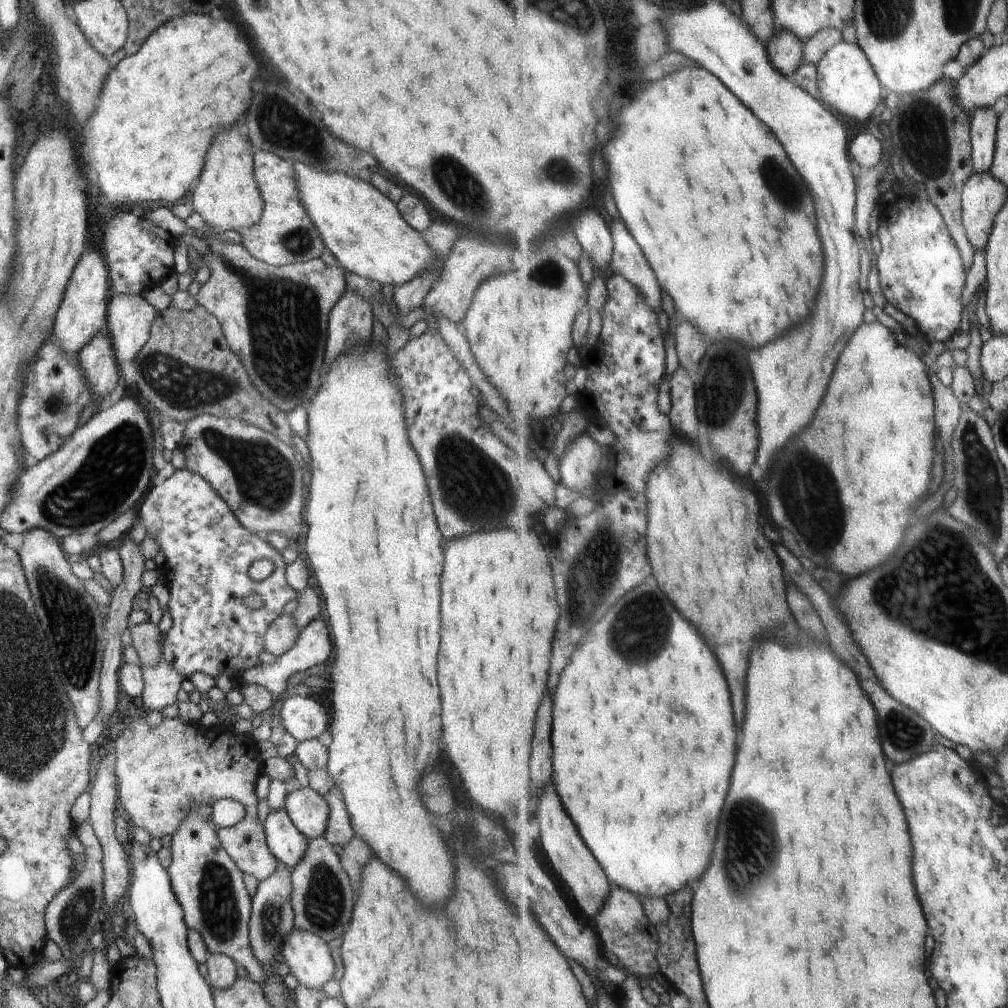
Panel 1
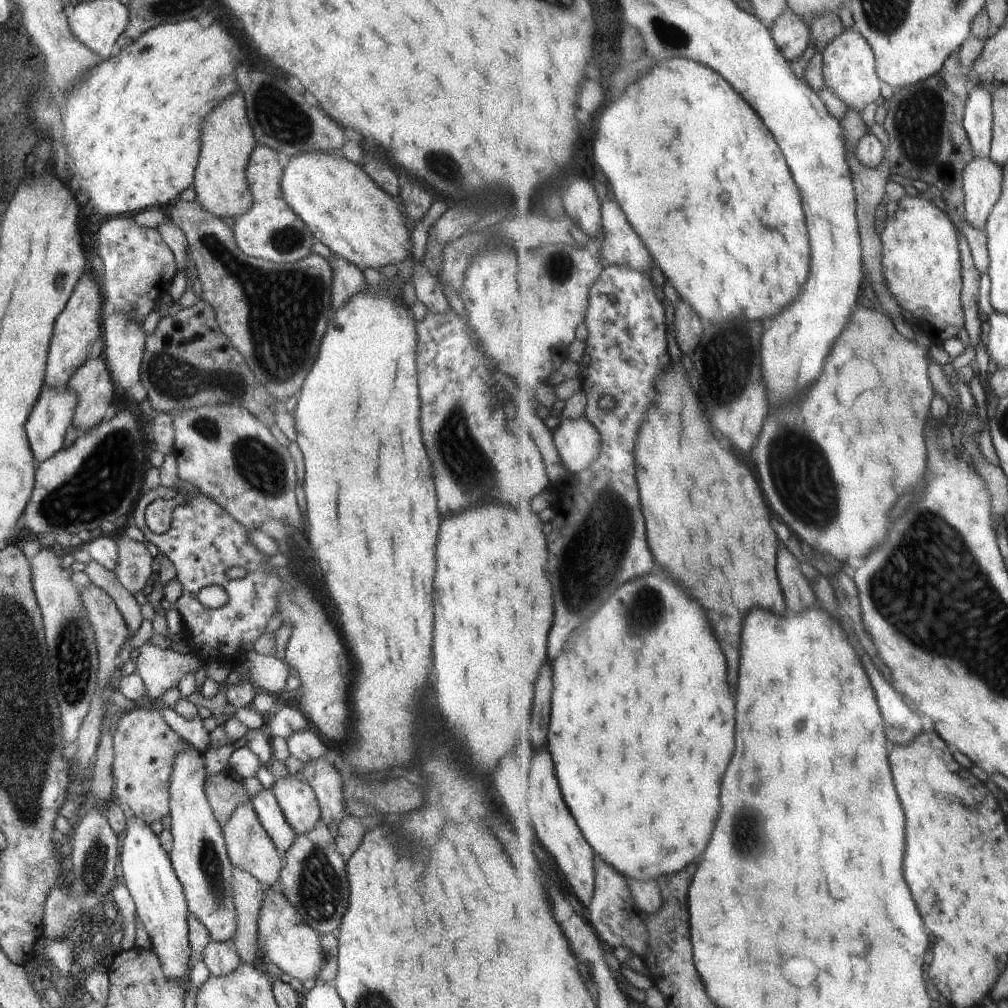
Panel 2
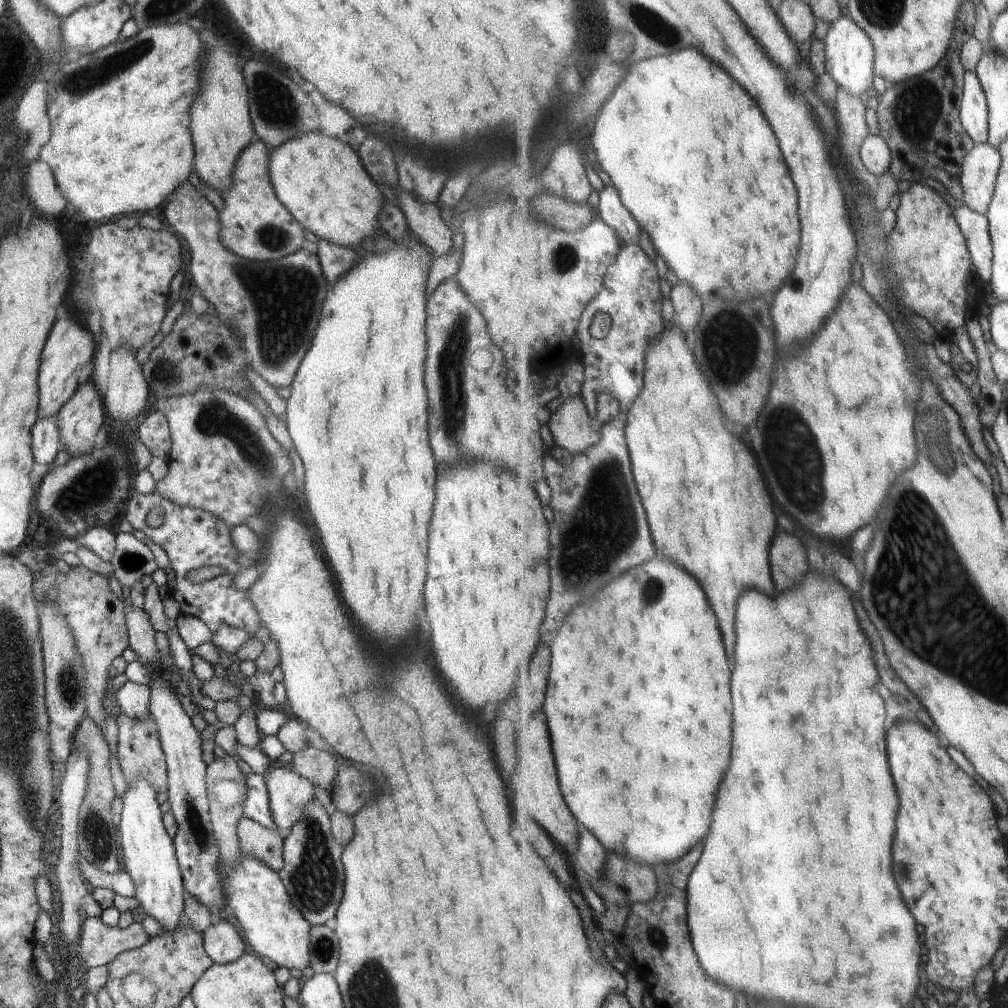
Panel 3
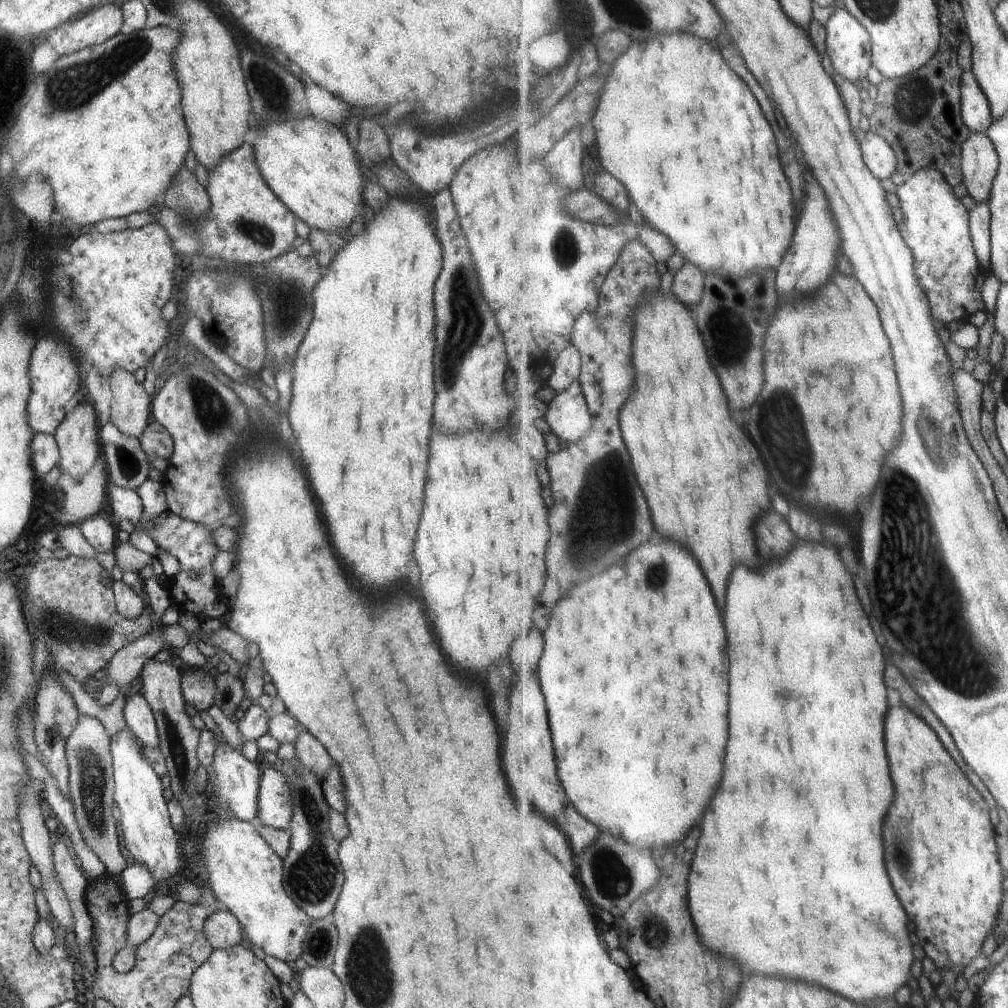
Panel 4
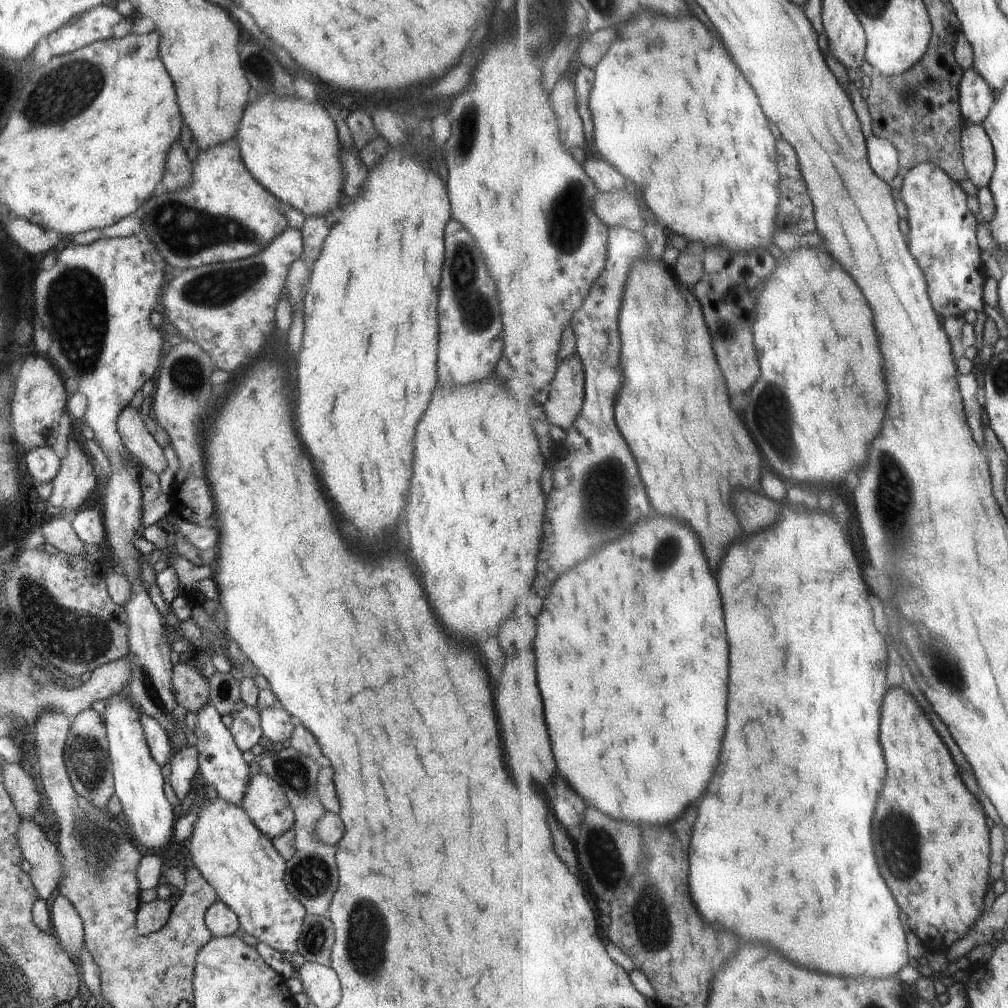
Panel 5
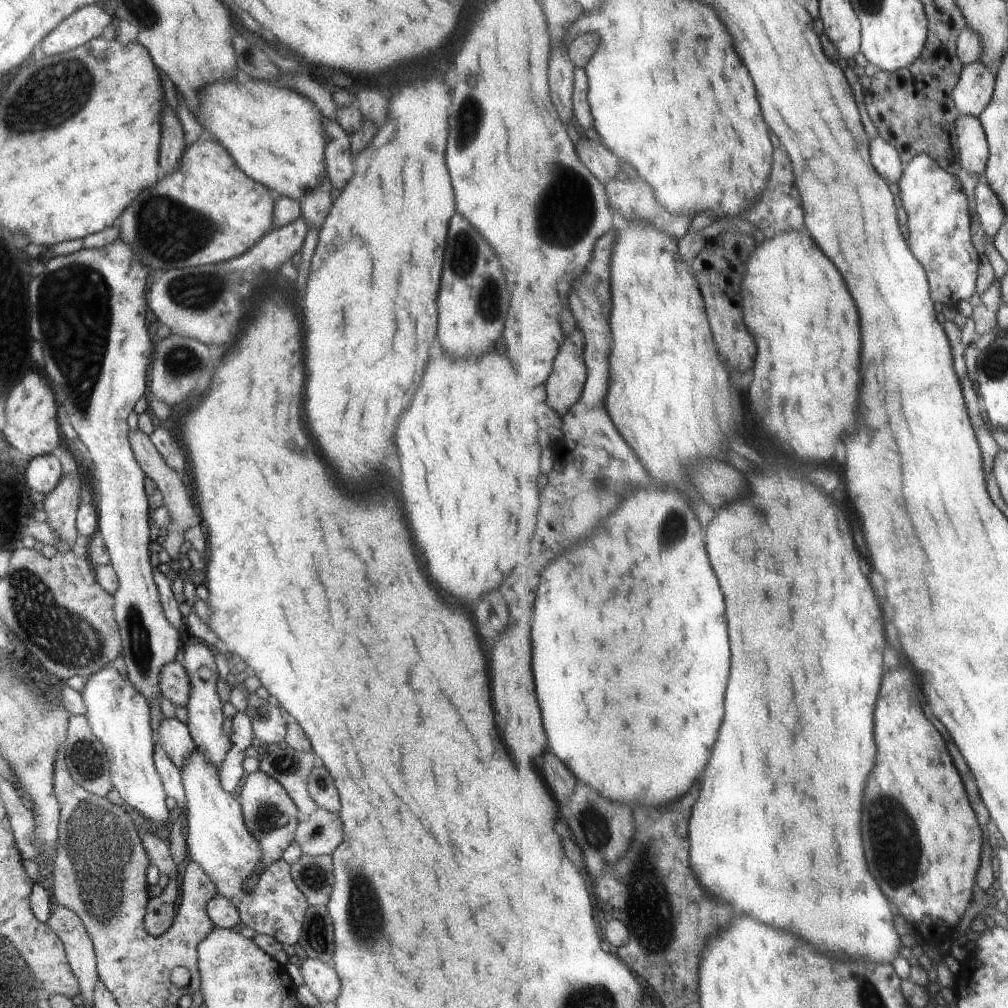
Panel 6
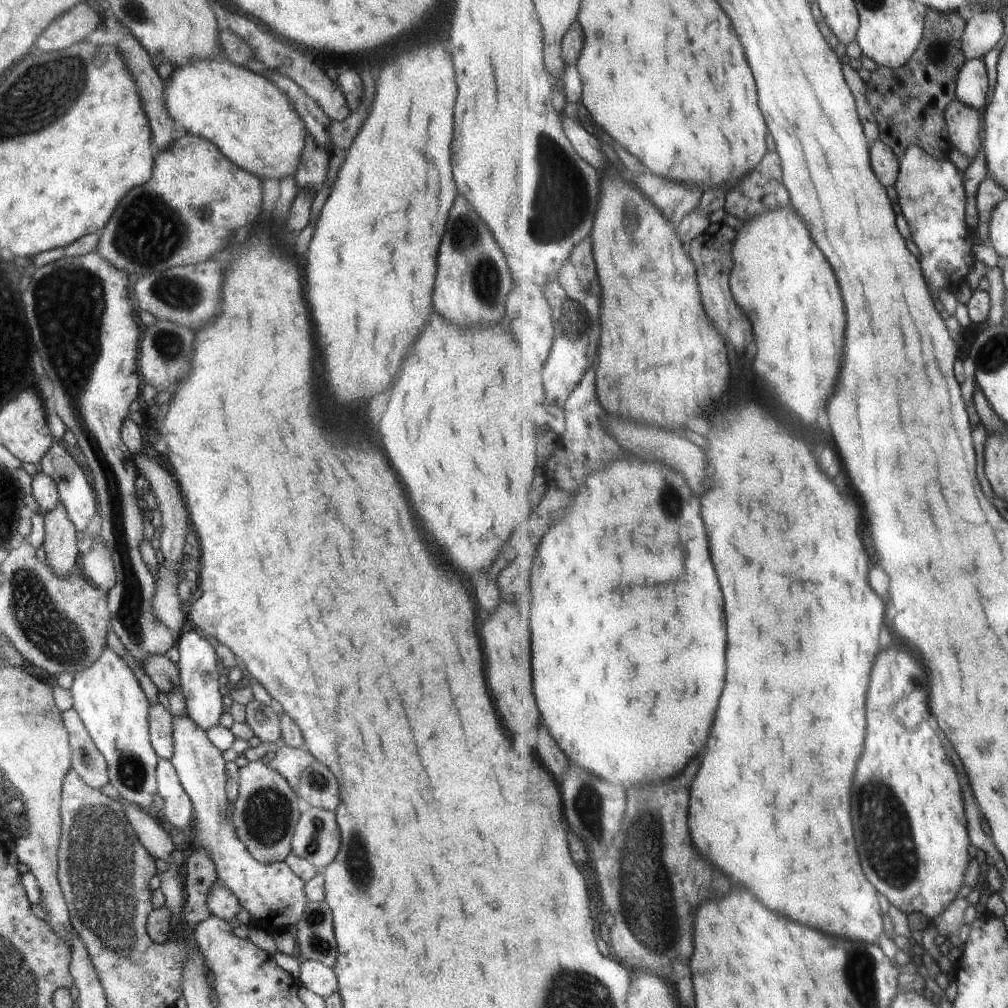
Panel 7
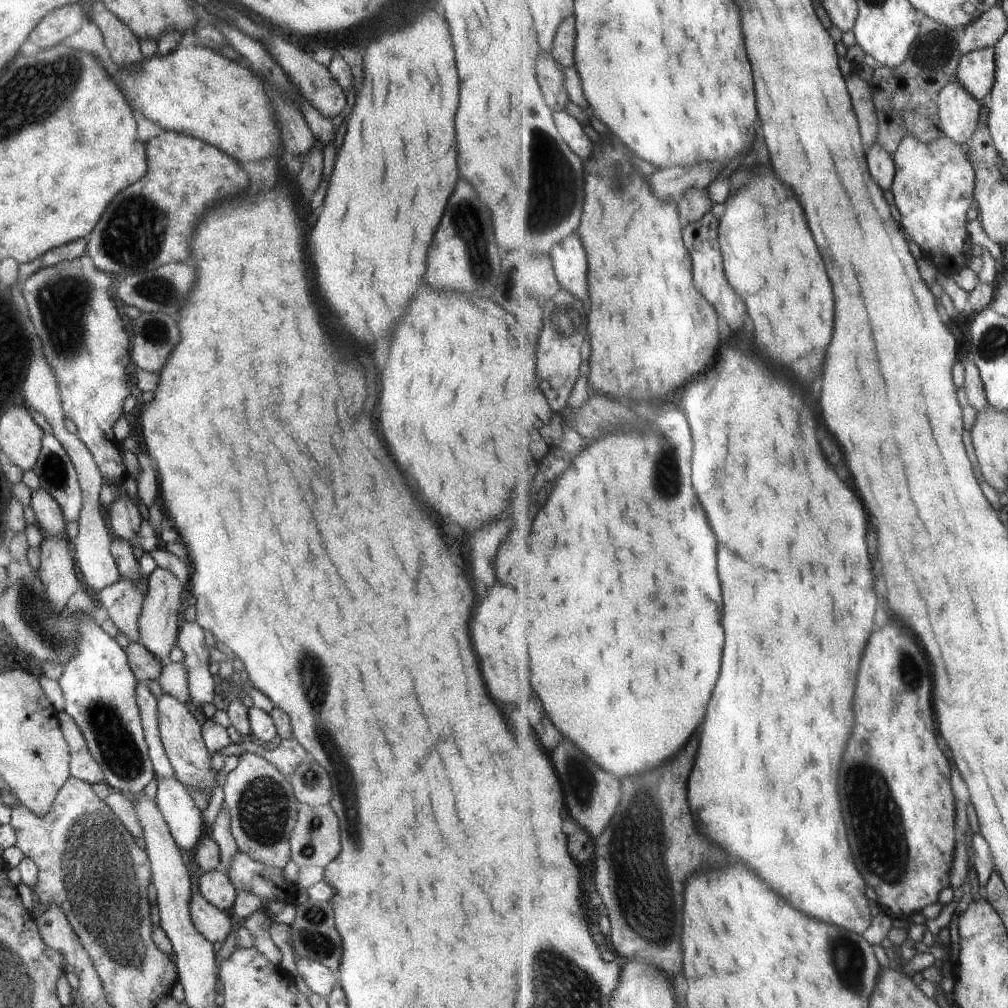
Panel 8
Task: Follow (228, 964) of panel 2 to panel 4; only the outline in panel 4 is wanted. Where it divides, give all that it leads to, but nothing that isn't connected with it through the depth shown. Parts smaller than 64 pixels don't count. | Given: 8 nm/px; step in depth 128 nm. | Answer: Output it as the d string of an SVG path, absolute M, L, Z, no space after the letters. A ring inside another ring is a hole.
M219 907L205 920L203 933L213 950L217 951L240 945L243 930L230 911Z

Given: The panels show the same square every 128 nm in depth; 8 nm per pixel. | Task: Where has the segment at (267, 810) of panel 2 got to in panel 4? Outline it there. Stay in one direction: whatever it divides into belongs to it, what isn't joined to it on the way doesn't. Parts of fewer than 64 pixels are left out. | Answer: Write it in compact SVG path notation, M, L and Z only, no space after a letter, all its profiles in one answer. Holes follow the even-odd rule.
M226 740L216 742L216 750L211 766L208 768L213 776L214 785L212 792L216 794L219 801L230 807L236 819L250 823L258 820L258 791L261 777L262 763L249 760L231 748Z

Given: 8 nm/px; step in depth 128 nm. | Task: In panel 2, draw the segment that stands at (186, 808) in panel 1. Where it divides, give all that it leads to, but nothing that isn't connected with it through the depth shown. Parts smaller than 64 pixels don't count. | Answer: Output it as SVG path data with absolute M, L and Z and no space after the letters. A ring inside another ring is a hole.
M138 705L126 712L113 737L114 799L119 804L126 804L132 814L150 825L156 820L162 821L169 813L169 783L174 760L188 746L190 743L178 736L154 708ZM250 802L240 804L236 812L222 827L226 851L230 863L244 872L248 872L263 886L273 886L279 883L280 870L282 870L282 856L274 842L270 840L266 830L260 824L254 808Z

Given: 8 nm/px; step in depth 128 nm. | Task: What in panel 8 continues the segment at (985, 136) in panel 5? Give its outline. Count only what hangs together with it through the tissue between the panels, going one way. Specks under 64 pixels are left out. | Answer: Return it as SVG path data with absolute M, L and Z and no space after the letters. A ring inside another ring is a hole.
M958 80L944 88L939 98L939 109L945 134L966 147L979 132L982 103Z

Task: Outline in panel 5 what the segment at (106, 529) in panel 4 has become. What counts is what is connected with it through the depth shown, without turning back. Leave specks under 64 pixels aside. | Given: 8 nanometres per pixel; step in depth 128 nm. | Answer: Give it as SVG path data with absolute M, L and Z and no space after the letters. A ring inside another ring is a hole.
M80 510L70 516L70 521L78 538L84 544L94 544L99 548L104 548L107 539L105 526L103 523L103 514L98 510Z

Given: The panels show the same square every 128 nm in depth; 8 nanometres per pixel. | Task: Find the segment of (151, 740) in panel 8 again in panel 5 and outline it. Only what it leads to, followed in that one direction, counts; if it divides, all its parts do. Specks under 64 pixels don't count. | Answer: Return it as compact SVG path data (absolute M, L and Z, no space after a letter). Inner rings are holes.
M187 745L180 751L172 754L170 784L178 798L178 806L181 806L189 798L192 778L199 771L198 749L196 746Z

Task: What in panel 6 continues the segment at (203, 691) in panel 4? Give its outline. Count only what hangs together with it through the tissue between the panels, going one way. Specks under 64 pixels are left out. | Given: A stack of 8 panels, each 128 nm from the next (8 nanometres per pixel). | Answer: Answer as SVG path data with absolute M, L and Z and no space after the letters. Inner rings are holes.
M178 661L162 667L159 687L163 696L175 706L188 706L191 684L184 665Z

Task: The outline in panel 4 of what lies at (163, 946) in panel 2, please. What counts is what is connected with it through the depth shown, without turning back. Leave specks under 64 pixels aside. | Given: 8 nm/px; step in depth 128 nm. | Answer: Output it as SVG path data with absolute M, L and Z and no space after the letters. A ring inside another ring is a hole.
M126 728L111 742L110 749L115 782L113 799L121 812L120 828L124 834L122 840L132 860L151 872L155 885L166 884L170 890L170 887L174 887L182 875L178 838L171 825L167 802L162 795L161 778L141 755L135 738L135 734Z

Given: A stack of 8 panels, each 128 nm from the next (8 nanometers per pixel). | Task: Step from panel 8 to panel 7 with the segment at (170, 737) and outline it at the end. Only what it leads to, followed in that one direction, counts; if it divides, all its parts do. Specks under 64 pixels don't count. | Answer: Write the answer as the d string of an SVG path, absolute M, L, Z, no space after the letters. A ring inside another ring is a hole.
M172 716L172 766L192 806L194 806L194 844L202 848L216 866L218 883L232 890L241 908L248 910L252 923L274 935L280 930L293 930L298 918L306 910L308 900L304 882L292 872L285 862L262 864L238 840L230 824L227 777L222 752L210 743L206 731L188 716Z

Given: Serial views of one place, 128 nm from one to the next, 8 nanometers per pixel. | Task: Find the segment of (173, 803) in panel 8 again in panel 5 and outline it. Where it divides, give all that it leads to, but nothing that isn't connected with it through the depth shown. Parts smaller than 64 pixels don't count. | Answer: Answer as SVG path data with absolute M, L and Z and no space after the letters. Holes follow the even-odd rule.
M141 712L139 721L152 758L156 761L156 764L164 766L173 754L173 747L170 745L171 740L168 738L167 732L155 718L148 716L148 713Z

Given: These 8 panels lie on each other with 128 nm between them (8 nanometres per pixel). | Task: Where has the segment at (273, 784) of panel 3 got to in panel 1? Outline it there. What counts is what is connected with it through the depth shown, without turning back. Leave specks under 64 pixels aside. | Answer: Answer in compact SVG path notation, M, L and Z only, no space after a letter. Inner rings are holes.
M293 787L286 794L284 809L295 827L307 838L322 837L327 829L330 807L310 787Z

